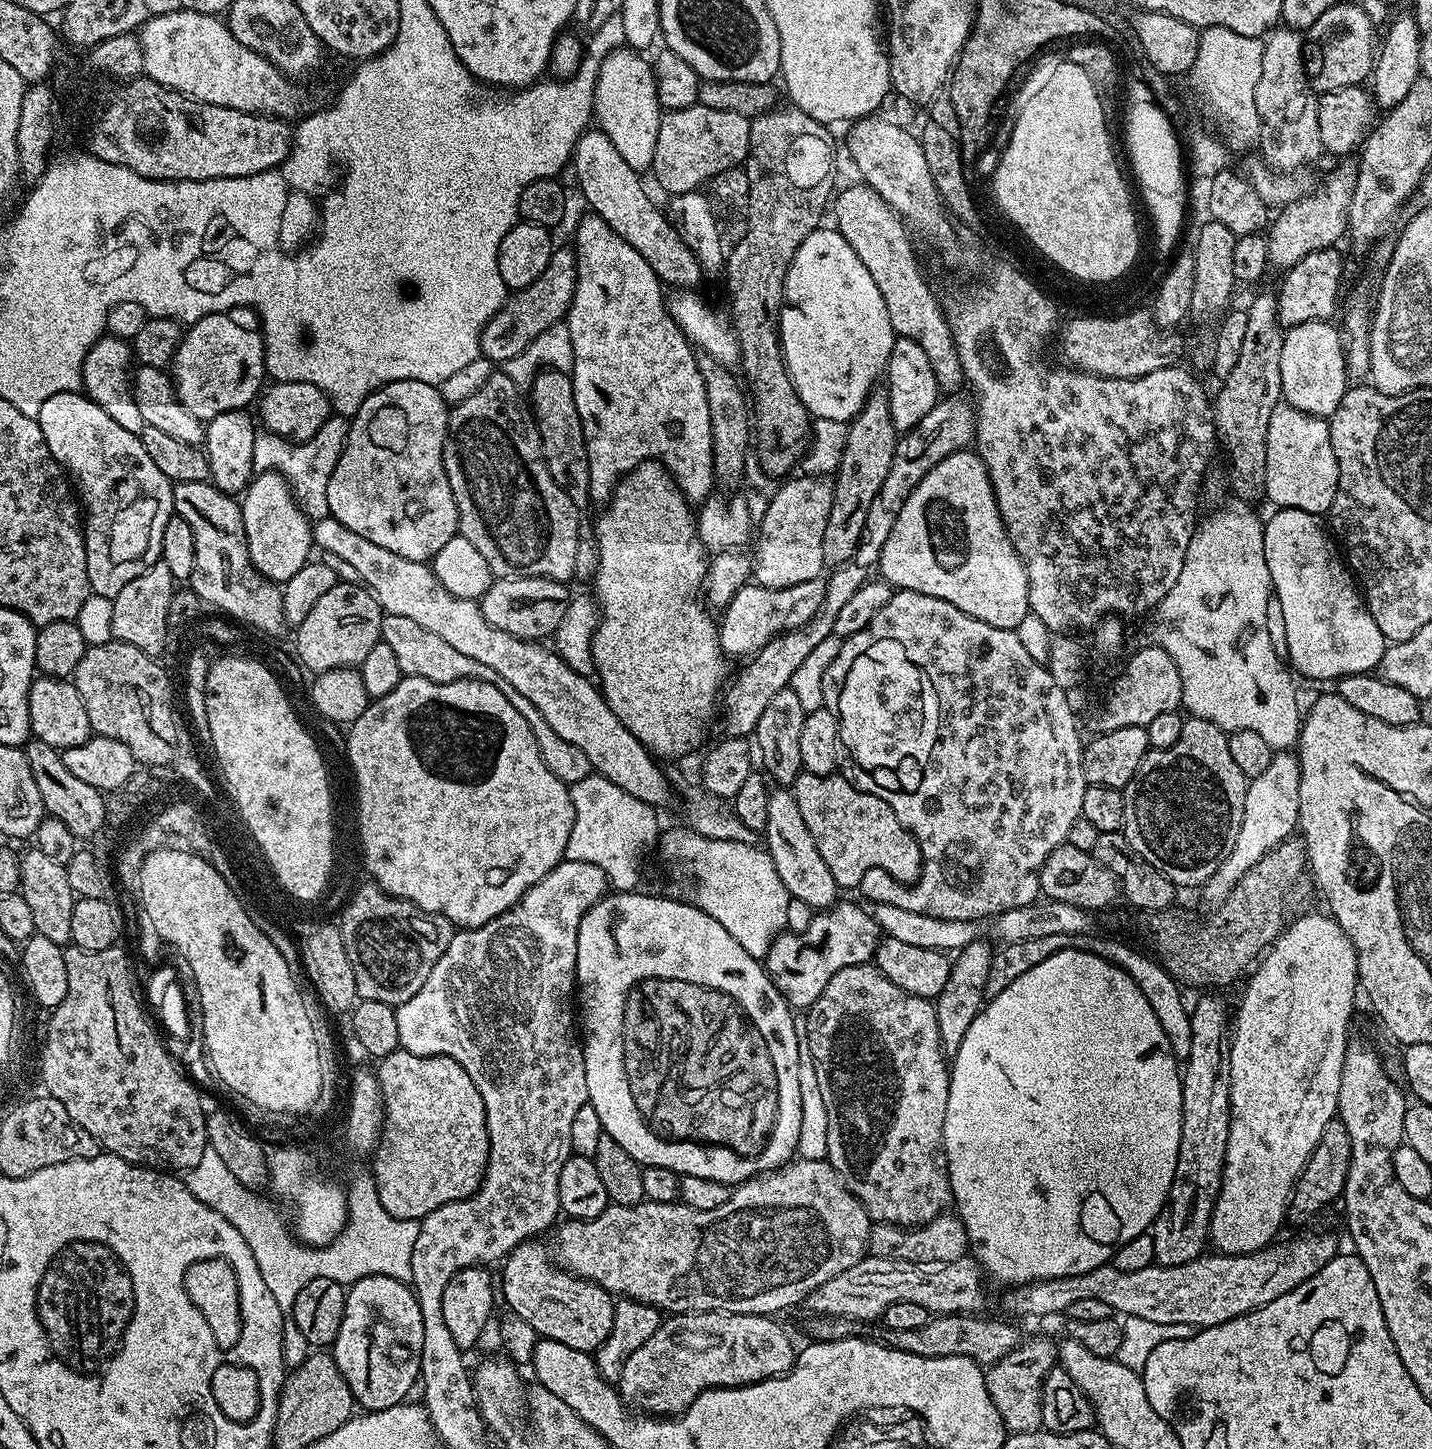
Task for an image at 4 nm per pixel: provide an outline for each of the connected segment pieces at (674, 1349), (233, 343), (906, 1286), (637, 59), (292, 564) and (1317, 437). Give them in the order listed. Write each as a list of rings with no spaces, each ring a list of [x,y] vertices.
[[[737,1312],[672,1314],[661,1319],[658,1330],[654,1330],[654,1334],[650,1334],[634,1354],[630,1354],[626,1366],[622,1366],[618,1391],[625,1405],[632,1407],[633,1404],[636,1410],[656,1418],[671,1418],[686,1411],[698,1394],[711,1388],[741,1388],[784,1376],[796,1360],[797,1349],[792,1348],[791,1338],[776,1320],[779,1319],[771,1315],[743,1316]]]
[[[215,312],[187,325],[170,365],[176,396],[182,406],[186,406],[194,418],[205,422],[223,412],[247,409],[247,404],[252,399],[255,401],[265,387],[264,337],[257,329],[255,332],[230,317]]]
[[[865,1255],[850,1270],[830,1278],[808,1295],[806,1307],[817,1317],[841,1316],[847,1320],[879,1321],[894,1302],[918,1302],[930,1314],[972,1314],[980,1304],[982,1269],[975,1259],[925,1266],[894,1262],[890,1258]]]
[[[628,46],[613,48],[604,57],[596,89],[592,92],[592,110],[599,131],[606,133],[618,154],[633,170],[644,174],[654,162],[654,146],[658,146],[658,130],[662,119],[660,98],[656,89],[656,79],[652,73],[651,63],[643,60],[639,51]]]
[[[277,471],[259,473],[245,489],[240,505],[251,562],[265,579],[283,584],[309,563],[314,550],[312,524],[286,477]]]
[[[1281,403],[1270,414],[1270,427],[1266,430],[1266,486],[1264,496],[1276,508],[1306,510],[1313,514],[1327,513],[1331,509],[1338,490],[1338,458],[1334,458],[1334,446],[1330,446],[1328,420],[1311,416],[1294,406]]]

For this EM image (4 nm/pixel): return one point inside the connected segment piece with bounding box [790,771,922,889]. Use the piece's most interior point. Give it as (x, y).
(855, 833)

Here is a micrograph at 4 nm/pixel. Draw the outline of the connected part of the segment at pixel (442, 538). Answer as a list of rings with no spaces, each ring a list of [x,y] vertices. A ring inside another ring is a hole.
[[[417,380],[390,382],[368,395],[351,417],[348,441],[330,478],[331,516],[402,558],[431,561],[460,526],[444,469],[449,411],[437,385]]]

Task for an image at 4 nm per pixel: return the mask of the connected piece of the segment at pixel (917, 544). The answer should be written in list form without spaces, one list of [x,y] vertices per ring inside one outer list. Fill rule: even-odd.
[[[975,451],[955,452],[918,482],[918,486],[906,498],[878,563],[879,575],[896,590],[914,590],[918,594],[930,594],[930,598],[942,598],[950,606],[958,606],[962,614],[978,618],[999,628],[1019,629],[1024,619],[1029,619],[1028,579],[1026,570],[1010,542],[992,493],[992,483],[986,466]]]

